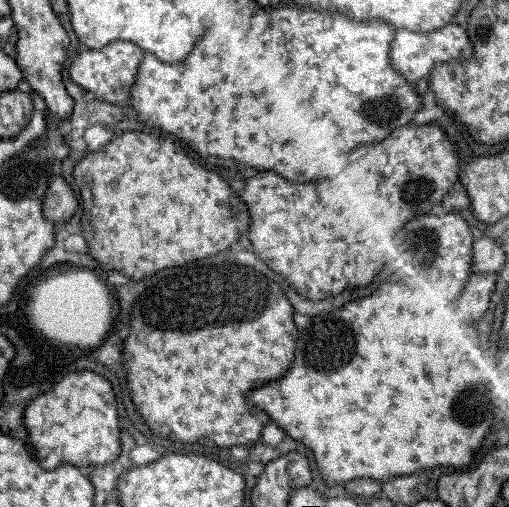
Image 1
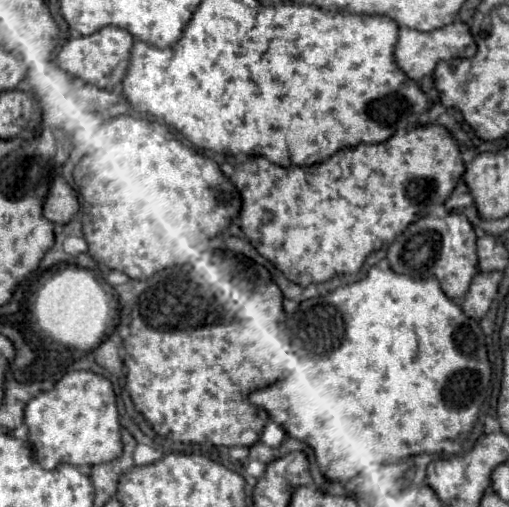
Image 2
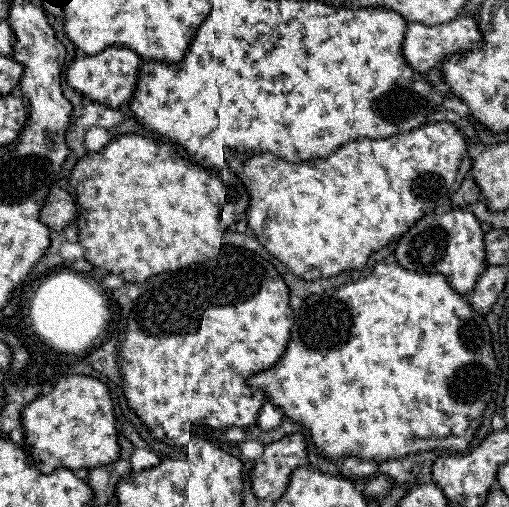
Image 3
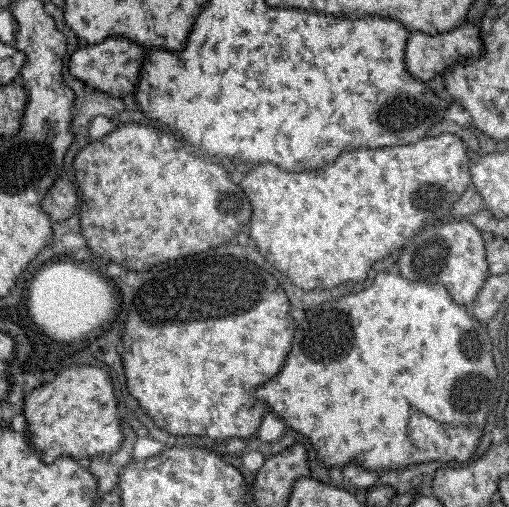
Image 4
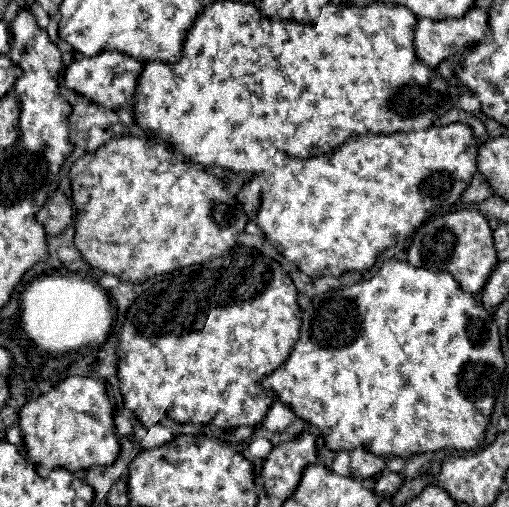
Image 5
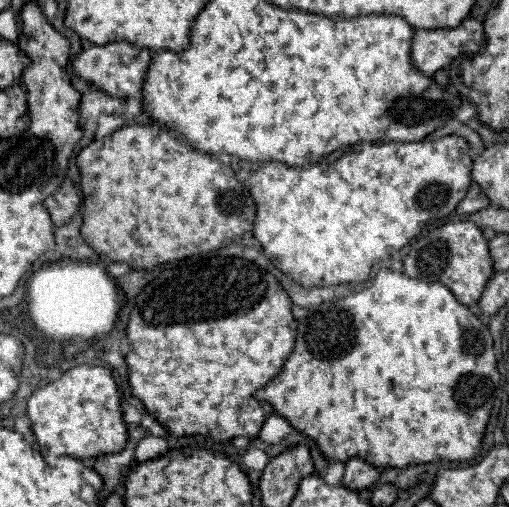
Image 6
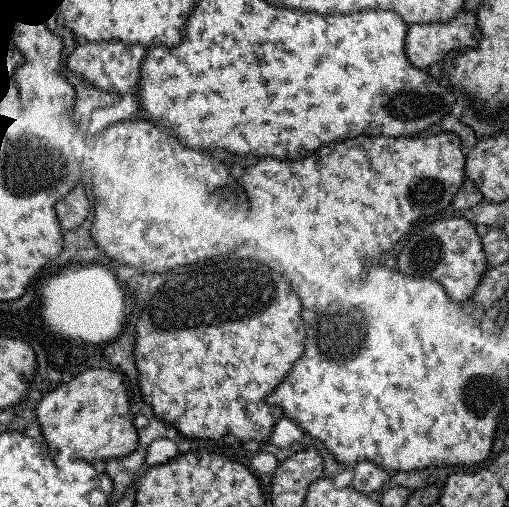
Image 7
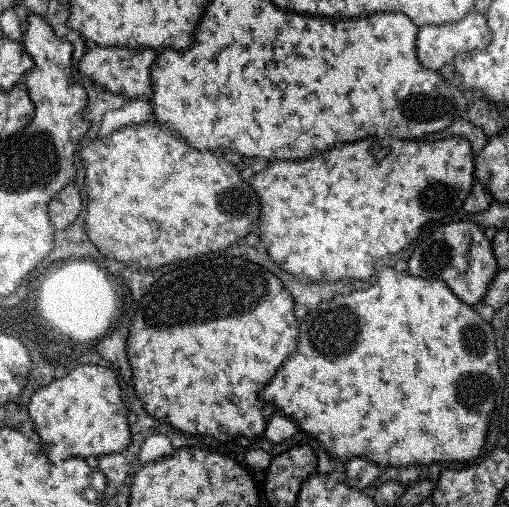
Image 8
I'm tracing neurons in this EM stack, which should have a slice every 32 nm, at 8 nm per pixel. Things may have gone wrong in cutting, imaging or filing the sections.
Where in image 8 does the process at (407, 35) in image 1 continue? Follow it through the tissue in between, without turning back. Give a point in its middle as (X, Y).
(438, 45)

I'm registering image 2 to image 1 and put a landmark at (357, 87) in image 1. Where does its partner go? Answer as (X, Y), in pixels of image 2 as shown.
(359, 88)

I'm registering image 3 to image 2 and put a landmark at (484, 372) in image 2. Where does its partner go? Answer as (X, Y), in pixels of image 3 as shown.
(489, 368)

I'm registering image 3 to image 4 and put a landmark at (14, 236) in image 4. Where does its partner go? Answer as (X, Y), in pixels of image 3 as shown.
(14, 247)

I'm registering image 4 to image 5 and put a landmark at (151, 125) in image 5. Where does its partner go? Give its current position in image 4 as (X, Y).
(157, 113)

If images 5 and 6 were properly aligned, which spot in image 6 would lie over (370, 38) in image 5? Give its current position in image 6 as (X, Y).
(364, 50)

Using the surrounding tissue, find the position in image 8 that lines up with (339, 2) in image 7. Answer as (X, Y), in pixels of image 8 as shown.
(347, 6)

